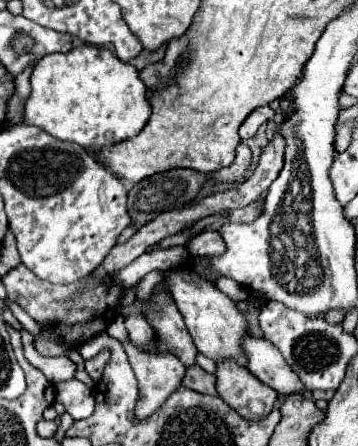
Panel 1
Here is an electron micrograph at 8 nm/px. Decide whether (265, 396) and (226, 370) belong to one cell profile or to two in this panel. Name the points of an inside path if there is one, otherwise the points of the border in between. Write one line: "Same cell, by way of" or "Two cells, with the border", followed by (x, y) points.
Same cell, by way of (245, 377)

